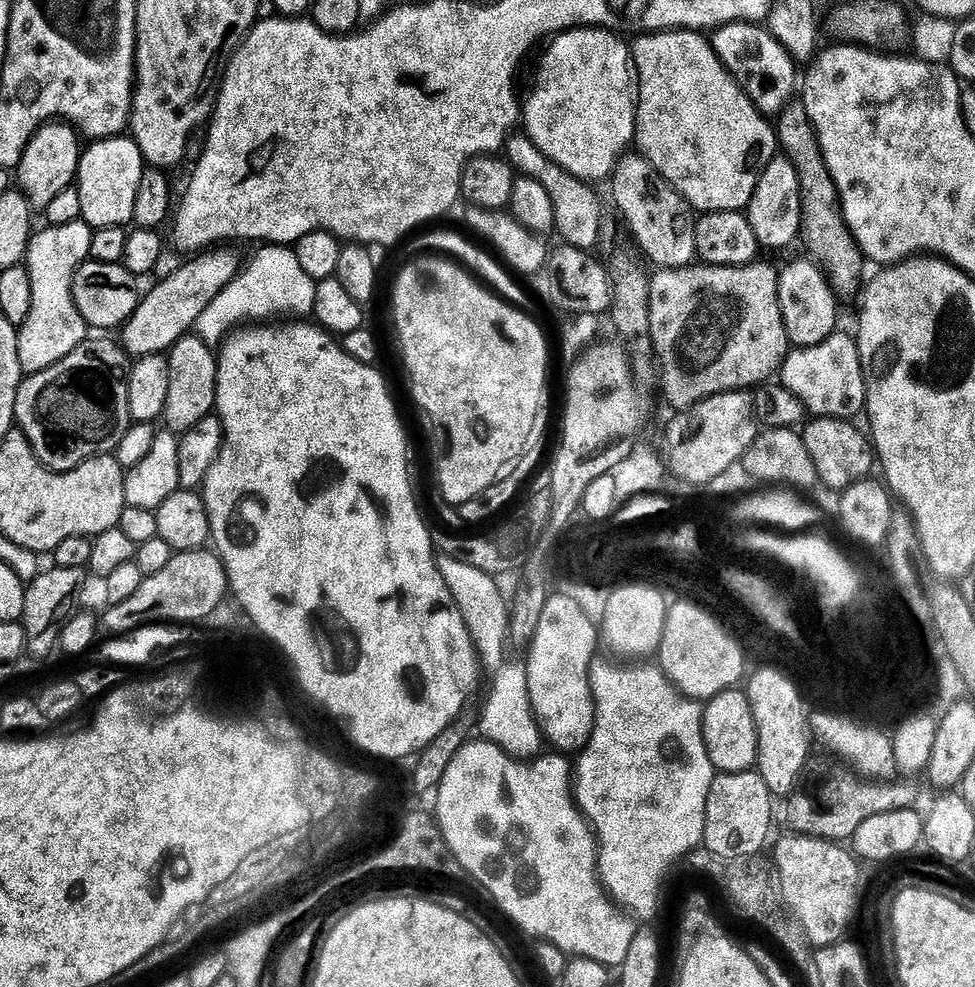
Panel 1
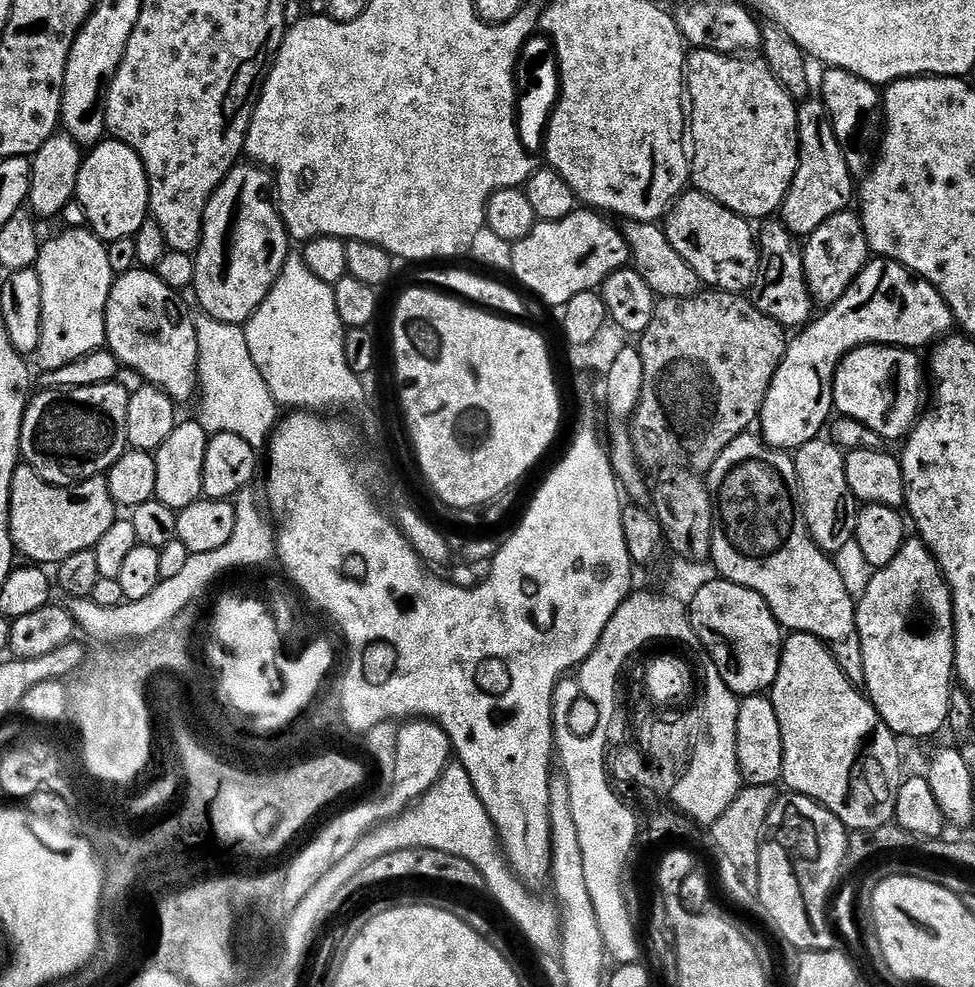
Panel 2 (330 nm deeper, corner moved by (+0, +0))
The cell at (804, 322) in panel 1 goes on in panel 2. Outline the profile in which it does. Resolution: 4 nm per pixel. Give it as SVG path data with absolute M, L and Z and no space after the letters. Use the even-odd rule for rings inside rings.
M841 210L826 218L809 234L802 244L804 277L808 283L808 293L817 305L827 306L852 284L852 279L863 270L870 256L868 239L859 215L855 211Z

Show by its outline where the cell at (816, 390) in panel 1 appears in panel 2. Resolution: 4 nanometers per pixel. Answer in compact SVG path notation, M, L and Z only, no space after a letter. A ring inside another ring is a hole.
M861 344L859 348L854 348L852 351L846 353L845 356L840 359L840 365L836 367L836 377L832 380L832 402L835 411L839 413L840 416L849 416L858 422L862 422L867 428L874 430L874 434L878 434L881 441L903 441L922 412L922 403L920 404L920 387L924 384L924 376L920 373L920 360L916 356L919 355L917 355L915 351L906 348L894 348L890 344Z

